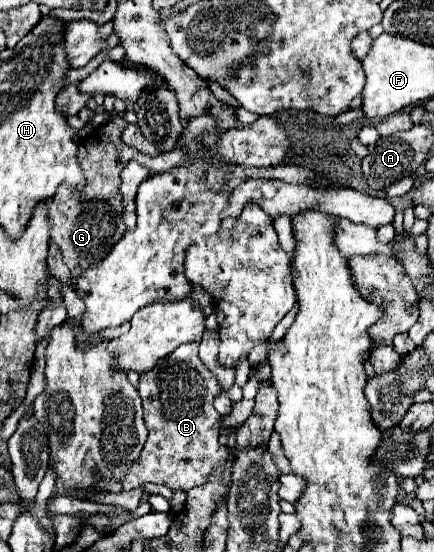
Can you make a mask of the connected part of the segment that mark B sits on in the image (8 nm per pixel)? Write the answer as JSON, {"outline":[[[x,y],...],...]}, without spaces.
{"outline":[[[197,342],[179,346],[167,360],[159,360],[151,372],[143,372],[139,376],[137,392],[143,400],[143,418],[149,438],[139,460],[123,476],[123,490],[155,482],[169,486],[173,492],[187,492],[193,486],[205,484],[215,468],[223,468],[229,450],[219,444],[221,414],[213,408],[213,398],[221,392],[221,384],[199,360]]]}

